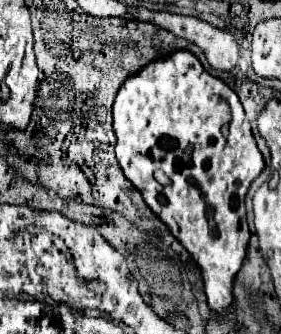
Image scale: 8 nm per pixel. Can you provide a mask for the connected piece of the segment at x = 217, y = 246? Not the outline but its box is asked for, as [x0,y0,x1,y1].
[112,51,264,313]

